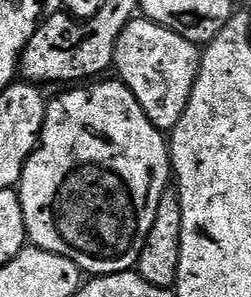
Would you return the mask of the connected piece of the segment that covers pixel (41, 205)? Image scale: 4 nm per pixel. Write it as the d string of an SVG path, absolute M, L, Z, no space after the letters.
M115 78L106 80L91 82L86 86L72 87L67 90L72 90L72 92L67 92L64 96L59 96L56 100L52 99L48 103L45 122L43 123L43 133L39 135L39 147L25 162L23 173L17 185L21 210L27 227L28 241L41 250L61 254L65 258L69 258L79 267L80 273L90 274L92 277L112 276L118 272L129 272L138 265L139 255L145 246L145 238L149 234L149 230L153 230L153 218L157 218L157 206L169 187L167 179L172 179L173 176L171 153L164 133L155 128L153 122L149 122L145 110L141 110L137 98L133 98L133 94L124 84Z

